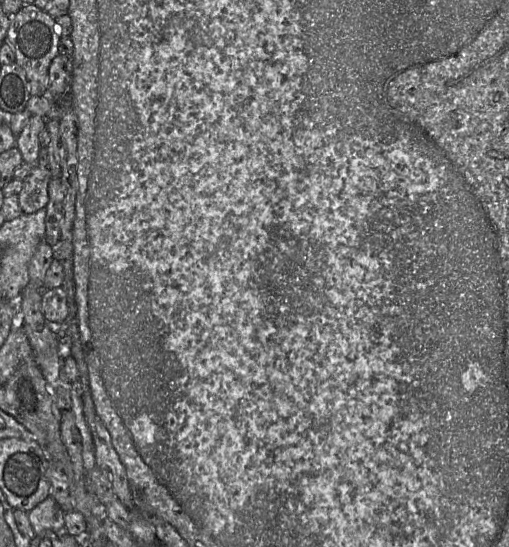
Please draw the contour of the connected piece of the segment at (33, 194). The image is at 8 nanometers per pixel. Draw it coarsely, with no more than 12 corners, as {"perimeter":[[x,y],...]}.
{"perimeter":[[34,165],[18,194],[23,213],[47,206],[49,167]]}

